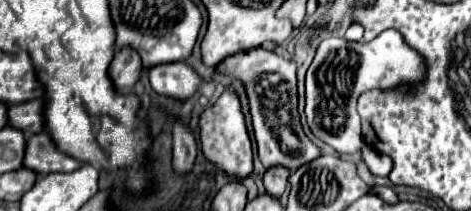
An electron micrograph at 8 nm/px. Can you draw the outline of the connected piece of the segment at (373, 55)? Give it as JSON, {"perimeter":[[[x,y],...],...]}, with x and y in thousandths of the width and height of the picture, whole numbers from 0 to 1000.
{"perimeter":[[[822,137],[783,204],[699,175],[677,204],[652,336],[652,583],[660,621],[711,716],[758,725],[771,697],[766,564],[754,507],[758,460],[786,422],[826,431],[849,403],[881,412],[900,374],[902,289],[890,280],[845,147]]]}

